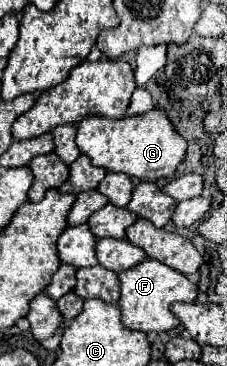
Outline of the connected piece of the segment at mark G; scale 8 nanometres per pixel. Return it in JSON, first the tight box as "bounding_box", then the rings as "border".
{"bounding_box":[77,108,187,182],"border":[[[153,108],[143,116],[125,116],[119,120],[87,116],[77,124],[77,146],[95,166],[109,172],[123,172],[131,178],[157,182],[161,178],[173,178],[177,164],[185,158],[187,140],[177,134],[165,110]]]}

